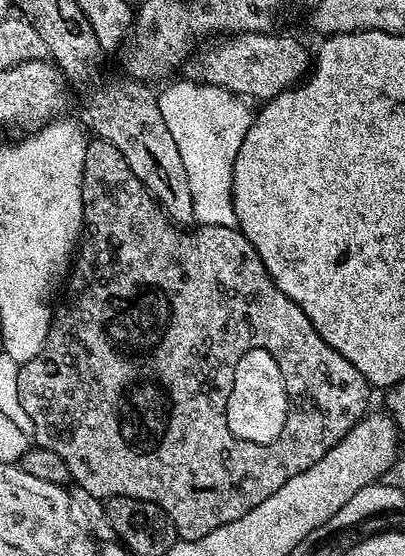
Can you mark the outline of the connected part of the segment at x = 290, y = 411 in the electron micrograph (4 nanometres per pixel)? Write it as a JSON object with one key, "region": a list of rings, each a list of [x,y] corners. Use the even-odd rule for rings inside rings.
{"region":[[[99,138],[89,139],[88,149],[86,150],[86,162],[84,163],[84,177],[82,178],[82,202],[84,203],[84,227],[82,229],[82,239],[78,244],[78,251],[74,256],[74,263],[70,268],[70,275],[66,280],[68,293],[65,294],[64,301],[61,304],[59,301],[55,305],[52,314],[52,325],[46,334],[46,342],[42,346],[42,350],[38,350],[38,354],[34,354],[34,358],[30,358],[30,362],[20,365],[20,373],[18,374],[19,401],[23,409],[26,410],[26,414],[33,419],[35,443],[46,450],[54,450],[54,454],[58,454],[58,458],[62,458],[62,462],[66,462],[66,466],[72,475],[72,480],[79,487],[90,490],[90,494],[94,494],[99,500],[105,502],[113,500],[115,496],[142,498],[143,500],[154,502],[159,508],[166,510],[170,522],[174,522],[176,535],[179,539],[197,540],[198,538],[206,538],[206,534],[218,530],[218,526],[226,526],[230,522],[242,518],[242,514],[246,514],[246,510],[254,510],[254,506],[258,506],[258,502],[266,502],[266,498],[270,498],[270,494],[274,494],[274,490],[279,490],[281,486],[286,486],[286,482],[290,482],[290,478],[294,478],[294,474],[302,474],[306,470],[310,470],[310,466],[314,466],[314,462],[318,462],[322,458],[322,454],[326,454],[326,450],[333,448],[359,420],[365,419],[366,413],[369,411],[368,391],[370,391],[370,385],[368,379],[358,370],[354,370],[354,366],[350,362],[346,362],[346,358],[342,358],[342,354],[338,354],[338,350],[331,348],[318,334],[318,330],[314,330],[314,326],[310,322],[310,318],[306,318],[302,306],[298,306],[293,300],[286,298],[286,294],[282,294],[282,290],[278,290],[278,286],[270,278],[262,258],[258,258],[258,250],[254,250],[254,246],[245,238],[239,227],[227,228],[226,226],[202,224],[195,229],[197,232],[188,232],[192,230],[185,230],[183,227],[173,224],[160,208],[160,203],[146,190],[146,186],[142,182],[138,182],[136,175],[128,169],[126,158],[122,158],[122,150],[118,150],[118,146],[110,146],[110,142]],[[255,348],[266,348],[270,352],[272,362],[279,368],[280,383],[283,384],[283,391],[285,391],[283,424],[281,424],[280,431],[276,433],[274,440],[269,444],[239,440],[231,433],[230,427],[227,426],[226,422],[226,406],[229,401],[231,386],[234,383],[234,368],[244,353],[252,355],[252,350]]]}

